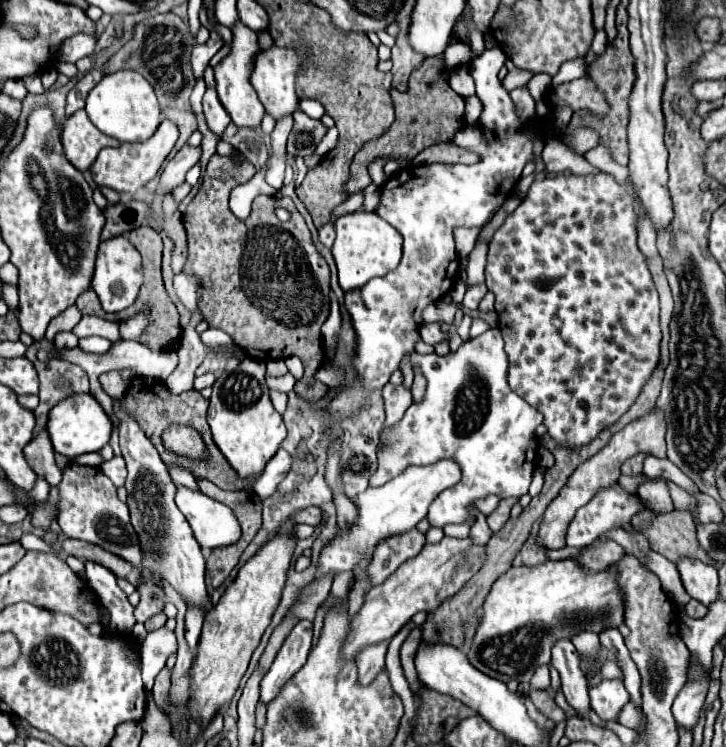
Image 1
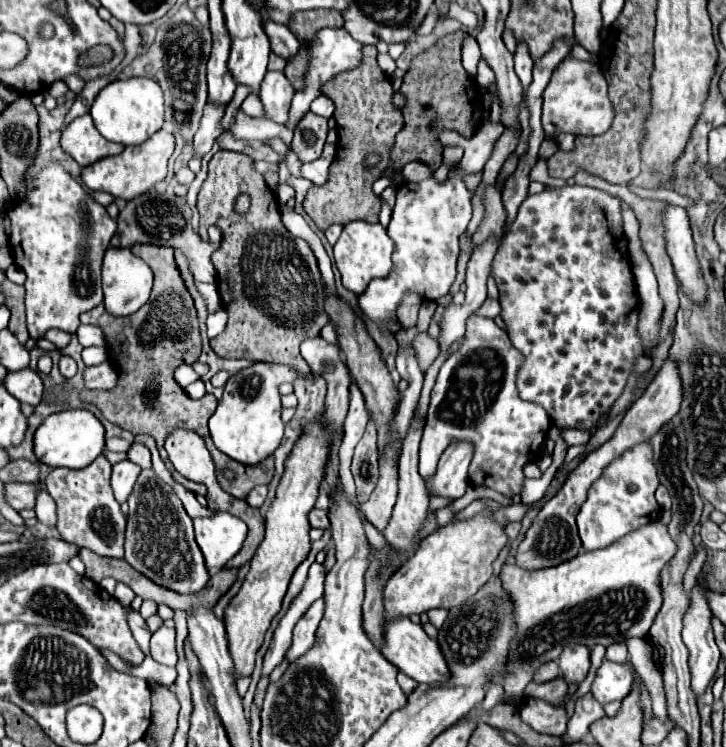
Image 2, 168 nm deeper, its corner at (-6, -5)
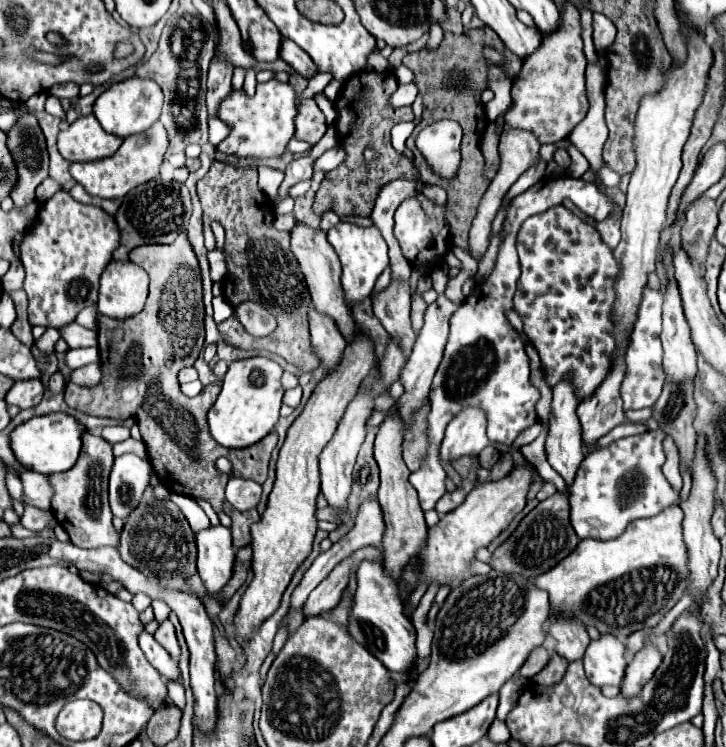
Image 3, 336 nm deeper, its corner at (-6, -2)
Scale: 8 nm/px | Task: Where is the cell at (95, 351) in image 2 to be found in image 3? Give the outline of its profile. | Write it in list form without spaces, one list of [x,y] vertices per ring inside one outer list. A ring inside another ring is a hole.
[[[86,347],[86,349],[70,349],[66,353],[66,365],[70,369],[80,369],[88,363],[96,363],[98,361],[98,347]]]

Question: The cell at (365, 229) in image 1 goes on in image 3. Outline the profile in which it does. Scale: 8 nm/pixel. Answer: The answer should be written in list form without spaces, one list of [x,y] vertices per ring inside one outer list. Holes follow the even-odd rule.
[[[338,223],[328,231],[328,241],[332,243],[340,265],[342,265],[342,289],[348,305],[356,305],[372,295],[374,283],[380,273],[388,267],[388,245],[376,227],[358,227],[352,223]]]

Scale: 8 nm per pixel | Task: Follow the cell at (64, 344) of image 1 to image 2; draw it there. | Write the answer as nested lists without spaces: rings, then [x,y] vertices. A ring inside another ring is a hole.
[[[62,356],[60,358],[60,374],[64,378],[72,378],[76,374],[76,362],[70,356]]]

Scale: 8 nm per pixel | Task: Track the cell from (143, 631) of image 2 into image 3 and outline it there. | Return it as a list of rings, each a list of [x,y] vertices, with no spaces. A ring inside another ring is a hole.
[[[146,631],[140,633],[140,649],[144,651],[148,663],[150,663],[164,679],[176,681],[176,679],[180,677],[178,665],[176,665],[176,663],[172,661],[172,657],[164,651],[164,647],[158,645],[158,641],[156,641],[150,633],[146,633]]]

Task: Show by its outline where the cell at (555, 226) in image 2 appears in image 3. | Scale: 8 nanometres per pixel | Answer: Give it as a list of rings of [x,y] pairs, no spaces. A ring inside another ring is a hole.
[[[564,205],[528,217],[522,223],[522,229],[518,233],[518,255],[520,255],[522,275],[514,297],[514,311],[524,321],[524,335],[534,343],[542,359],[542,365],[548,375],[546,377],[548,385],[554,387],[566,373],[570,373],[576,397],[582,401],[600,387],[612,365],[610,357],[616,343],[612,337],[610,313],[616,297],[614,283],[620,265],[614,259],[612,249],[600,241],[596,227],[578,219]]]

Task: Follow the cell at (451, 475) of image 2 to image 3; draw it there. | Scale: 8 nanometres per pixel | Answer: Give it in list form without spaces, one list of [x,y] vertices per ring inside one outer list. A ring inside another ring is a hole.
[[[462,409],[446,427],[442,439],[442,459],[450,463],[452,459],[464,455],[478,455],[490,441],[486,437],[486,417],[482,409]]]

